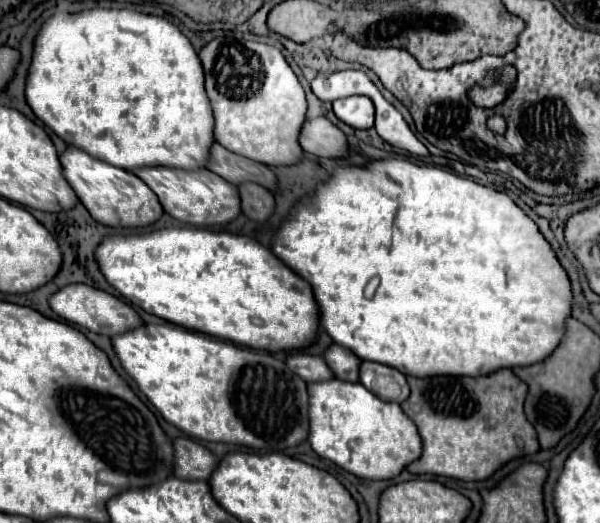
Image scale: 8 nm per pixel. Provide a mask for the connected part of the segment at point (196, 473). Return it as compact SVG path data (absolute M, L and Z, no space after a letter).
M172 438L174 476L184 480L208 480L216 464L214 456L190 438Z

